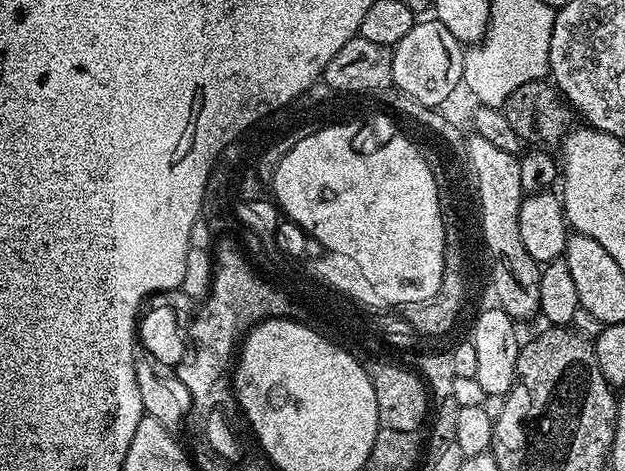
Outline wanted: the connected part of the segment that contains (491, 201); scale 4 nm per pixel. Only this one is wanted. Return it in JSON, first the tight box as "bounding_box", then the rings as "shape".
{"bounding_box":[465,134,542,322],"shape":[[[477,134],[471,135],[465,143],[469,171],[476,189],[478,213],[485,217],[486,240],[497,263],[497,307],[504,309],[516,322],[522,322],[529,316],[537,317],[542,274],[540,265],[534,261],[532,254],[528,254],[528,250],[524,250],[524,242],[520,239],[520,206],[524,194],[518,176],[519,157],[513,152],[500,150],[500,146],[492,146],[488,138]]]}

